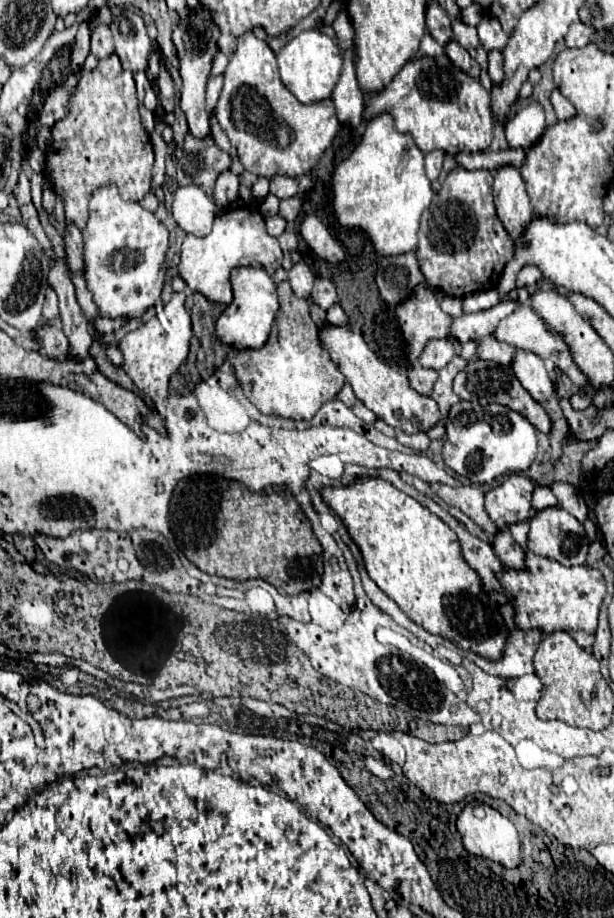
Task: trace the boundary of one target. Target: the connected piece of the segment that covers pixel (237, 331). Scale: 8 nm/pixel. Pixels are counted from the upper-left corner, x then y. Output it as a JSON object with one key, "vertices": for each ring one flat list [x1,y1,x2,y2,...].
{"vertices":[[236,268,230,274,230,282,234,290,234,300,216,320,216,336,222,344,234,346,236,350,262,348,268,340,270,326,278,310,276,284,272,282,264,268]]}

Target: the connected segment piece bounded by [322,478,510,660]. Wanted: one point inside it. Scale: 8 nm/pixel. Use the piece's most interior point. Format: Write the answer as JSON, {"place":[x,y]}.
{"place":[411,554]}

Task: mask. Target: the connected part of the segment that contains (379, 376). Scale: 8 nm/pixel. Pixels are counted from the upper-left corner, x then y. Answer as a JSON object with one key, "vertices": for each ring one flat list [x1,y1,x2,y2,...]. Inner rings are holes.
{"vertices":[[326,326,320,334,322,346,334,356,334,362,338,364,340,372,346,376,346,380,352,384,354,394,358,400,362,400,380,420,390,424,394,430,402,432,428,432,438,424,440,410,438,404,414,388,410,388,410,380,406,372,390,368,384,360,380,360,368,344,362,340,362,334,352,332,350,328,340,328,340,326]]}

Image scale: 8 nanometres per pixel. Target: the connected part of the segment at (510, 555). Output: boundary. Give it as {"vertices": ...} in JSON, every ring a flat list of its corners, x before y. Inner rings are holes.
{"vertices":[[502,528,498,532,498,536,494,538,492,542,498,558,502,560,504,568,512,568,512,570,524,570,526,564,524,564,524,558,526,558,526,552,524,548,512,538,510,530,508,528]]}

